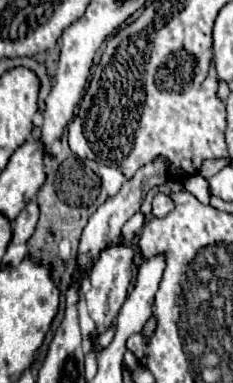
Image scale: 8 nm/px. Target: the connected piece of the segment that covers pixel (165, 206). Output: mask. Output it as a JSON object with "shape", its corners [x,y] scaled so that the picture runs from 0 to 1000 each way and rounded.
{"shape":[[[678,501],[678,507],[652,517],[652,564],[704,569],[721,554],[738,554],[738,543],[747,543],[747,527],[738,527],[712,507]]]}

